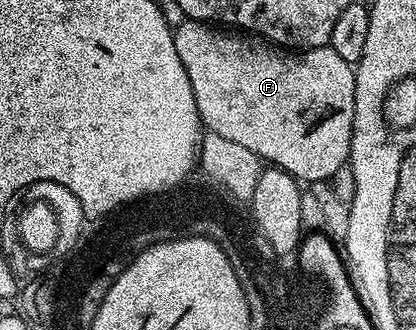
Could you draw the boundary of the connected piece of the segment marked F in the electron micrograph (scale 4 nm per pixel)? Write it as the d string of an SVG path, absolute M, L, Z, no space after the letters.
M184 18L181 21L172 34L174 50L178 50L182 66L186 66L199 119L208 132L222 134L222 138L238 142L246 146L246 150L254 150L261 161L281 168L301 182L331 181L332 175L348 164L354 130L356 74L353 65L342 62L342 58L327 46L291 52L252 34L232 30L227 36L224 33L227 31L203 20Z

